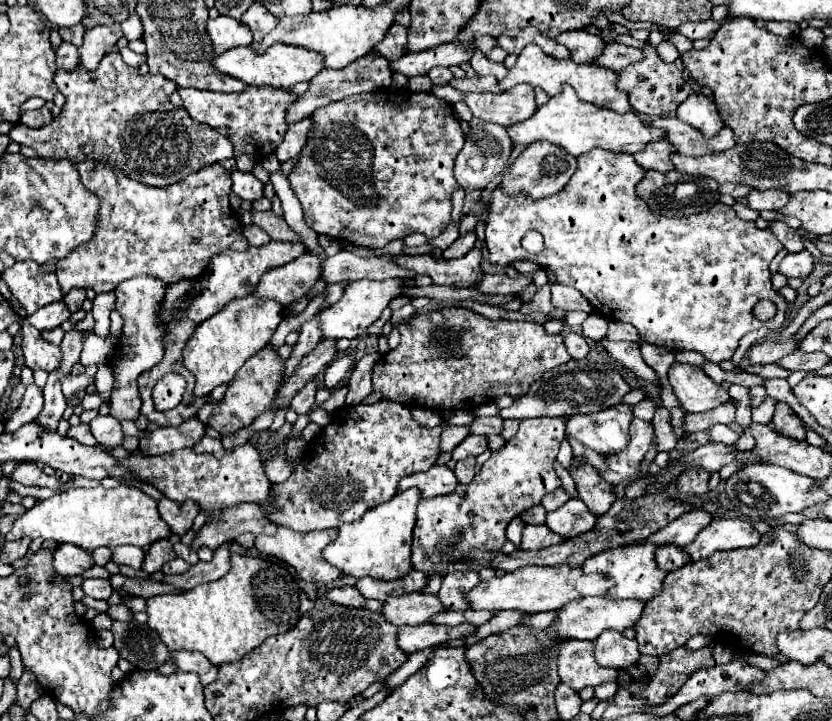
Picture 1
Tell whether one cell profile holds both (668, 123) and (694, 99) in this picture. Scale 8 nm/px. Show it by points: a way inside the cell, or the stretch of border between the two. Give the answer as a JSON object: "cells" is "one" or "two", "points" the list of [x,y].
{"cells":"two","points":[[675,116],[679,120],[694,126],[707,138],[712,138],[715,134],[718,134],[724,125]]}

